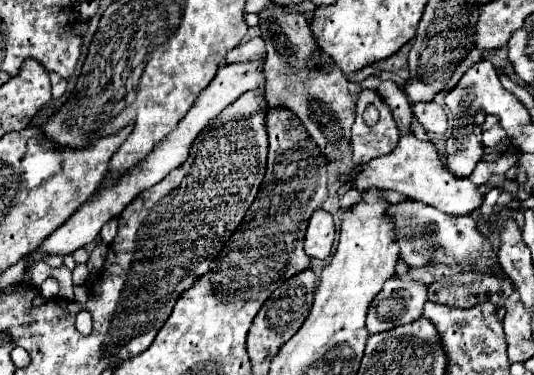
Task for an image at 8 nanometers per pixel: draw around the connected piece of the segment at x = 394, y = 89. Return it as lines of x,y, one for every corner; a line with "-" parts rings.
386,80
378,86
378,96
390,106
392,114
396,116
396,122
400,128
400,142
394,152
370,160
356,172
356,188
366,190
370,186
376,186
376,188
384,188
384,190
396,190
412,200
424,202
424,204
434,206
434,208
442,210
444,214
452,214
452,216
464,216
464,214
472,214
474,210
478,210
484,202
484,196
478,192
478,186
474,182
470,182
468,178
462,178
462,180
452,178
452,174
448,174
448,170
444,170
444,164
440,162
434,144
430,144
428,140
418,140
412,134
412,130
410,130
412,110
410,110
410,102
404,96
404,92
392,80

